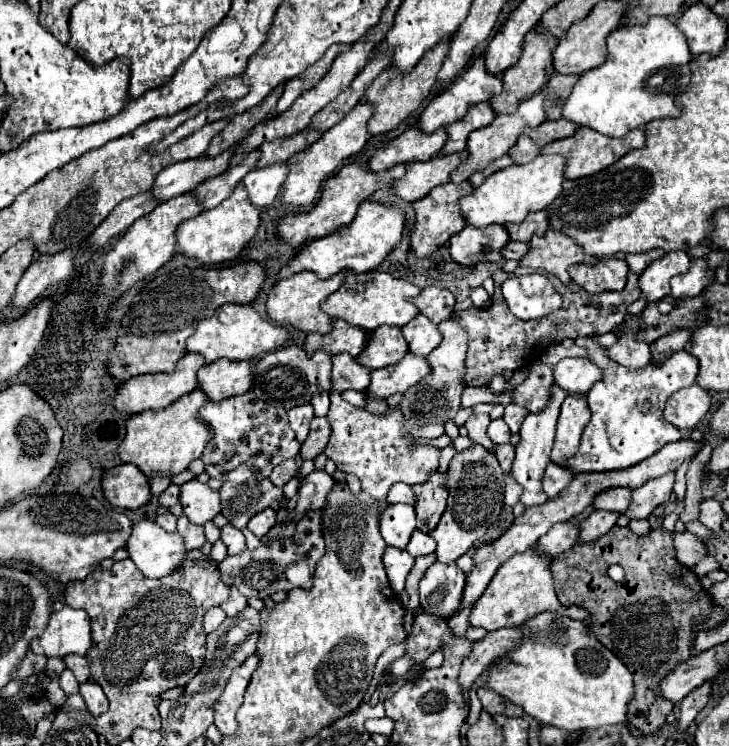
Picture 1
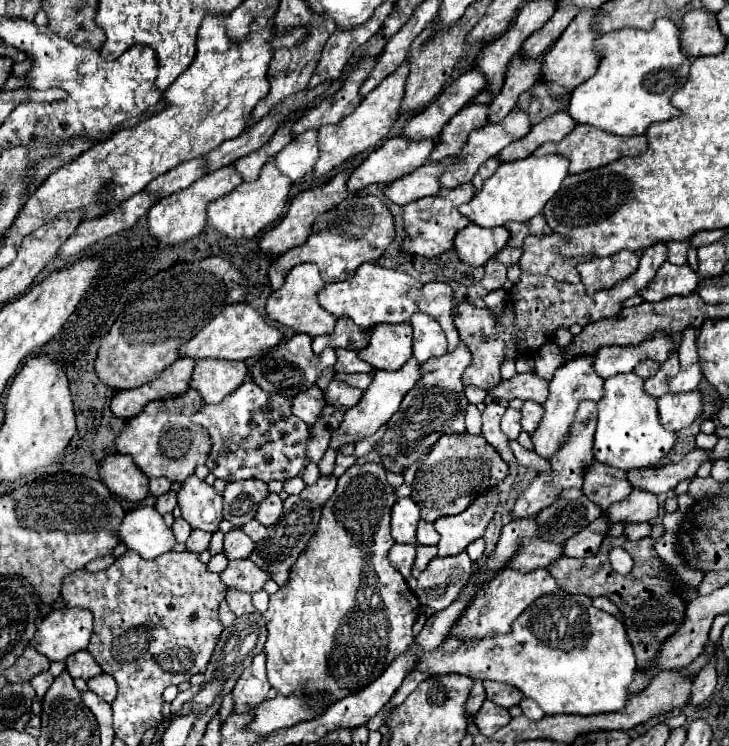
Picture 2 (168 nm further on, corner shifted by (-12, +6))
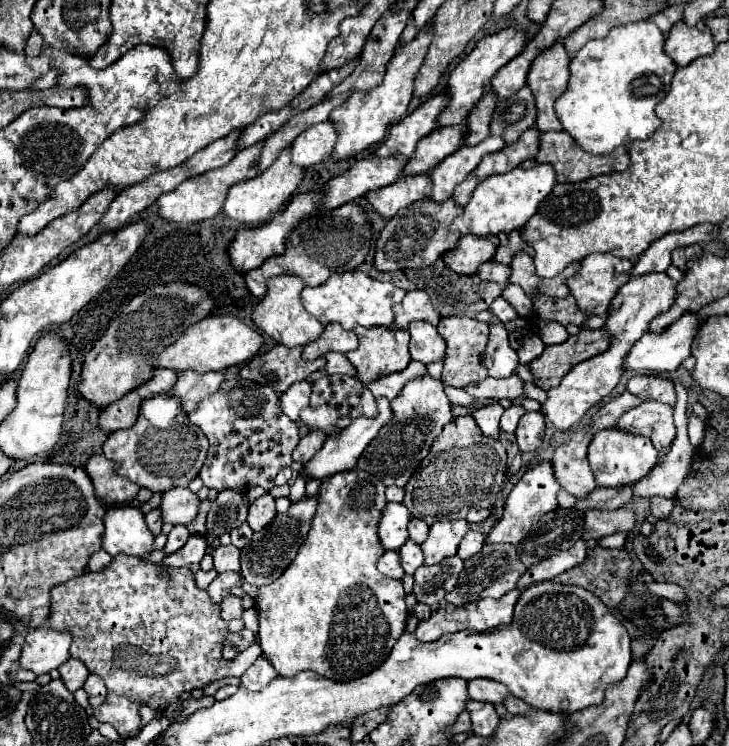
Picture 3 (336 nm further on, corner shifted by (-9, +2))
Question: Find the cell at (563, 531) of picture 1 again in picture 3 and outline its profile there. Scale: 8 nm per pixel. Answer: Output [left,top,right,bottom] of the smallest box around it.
[445,543,527,605]

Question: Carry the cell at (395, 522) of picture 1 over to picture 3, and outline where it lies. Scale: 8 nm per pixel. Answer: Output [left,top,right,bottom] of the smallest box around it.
[379,503,411,549]

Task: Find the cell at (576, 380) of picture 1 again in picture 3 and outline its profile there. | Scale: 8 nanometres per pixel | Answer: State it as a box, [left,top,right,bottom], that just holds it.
[623,313,699,371]

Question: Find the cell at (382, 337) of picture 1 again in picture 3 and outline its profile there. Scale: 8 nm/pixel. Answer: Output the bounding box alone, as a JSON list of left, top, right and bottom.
[345,327,409,381]

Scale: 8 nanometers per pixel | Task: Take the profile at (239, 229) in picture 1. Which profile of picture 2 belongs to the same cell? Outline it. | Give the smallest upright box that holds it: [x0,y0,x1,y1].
[208,157,292,239]

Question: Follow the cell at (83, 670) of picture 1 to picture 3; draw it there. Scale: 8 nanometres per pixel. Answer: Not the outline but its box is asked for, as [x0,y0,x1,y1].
[59,659,89,693]

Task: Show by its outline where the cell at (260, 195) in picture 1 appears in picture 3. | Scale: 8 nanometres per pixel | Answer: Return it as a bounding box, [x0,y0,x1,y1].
[291,121,337,169]

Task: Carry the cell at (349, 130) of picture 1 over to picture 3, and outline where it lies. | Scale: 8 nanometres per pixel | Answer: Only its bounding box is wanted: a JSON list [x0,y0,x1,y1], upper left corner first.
[329,27,431,161]

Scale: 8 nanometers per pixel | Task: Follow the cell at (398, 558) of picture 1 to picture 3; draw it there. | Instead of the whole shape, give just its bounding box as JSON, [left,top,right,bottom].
[377,551,405,579]

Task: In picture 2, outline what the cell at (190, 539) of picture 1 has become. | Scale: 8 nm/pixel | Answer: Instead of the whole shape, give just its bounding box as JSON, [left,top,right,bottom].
[186,529,210,553]

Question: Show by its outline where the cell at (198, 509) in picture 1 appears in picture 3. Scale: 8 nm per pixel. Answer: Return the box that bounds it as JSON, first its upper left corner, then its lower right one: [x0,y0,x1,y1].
[161,487,201,525]

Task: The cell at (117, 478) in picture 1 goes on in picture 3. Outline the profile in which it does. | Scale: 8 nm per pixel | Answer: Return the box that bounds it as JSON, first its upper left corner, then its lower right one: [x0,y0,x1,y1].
[85,455,141,505]

